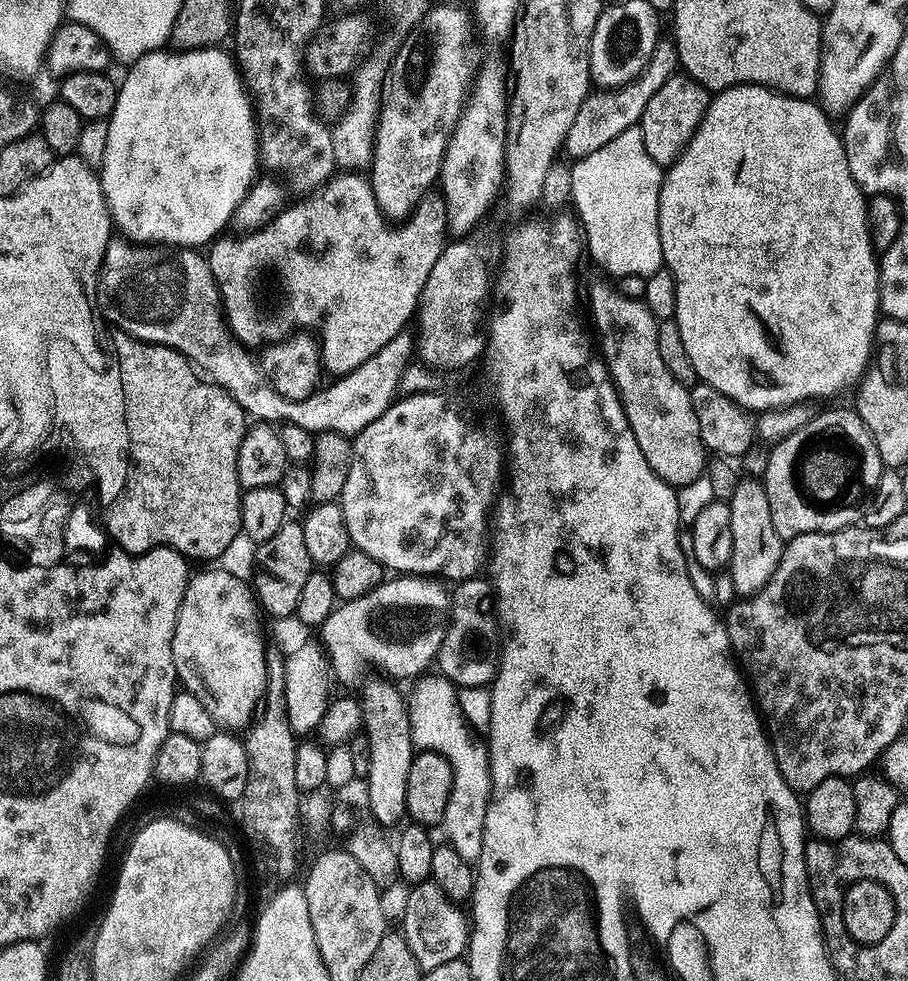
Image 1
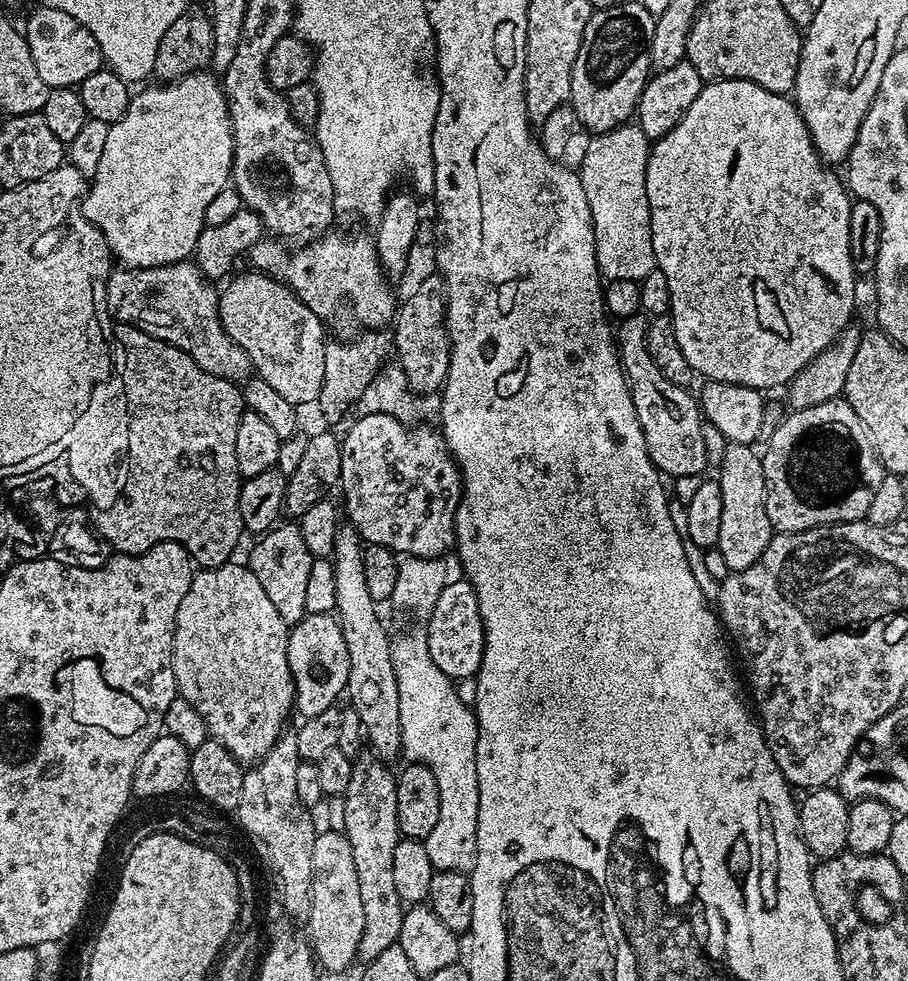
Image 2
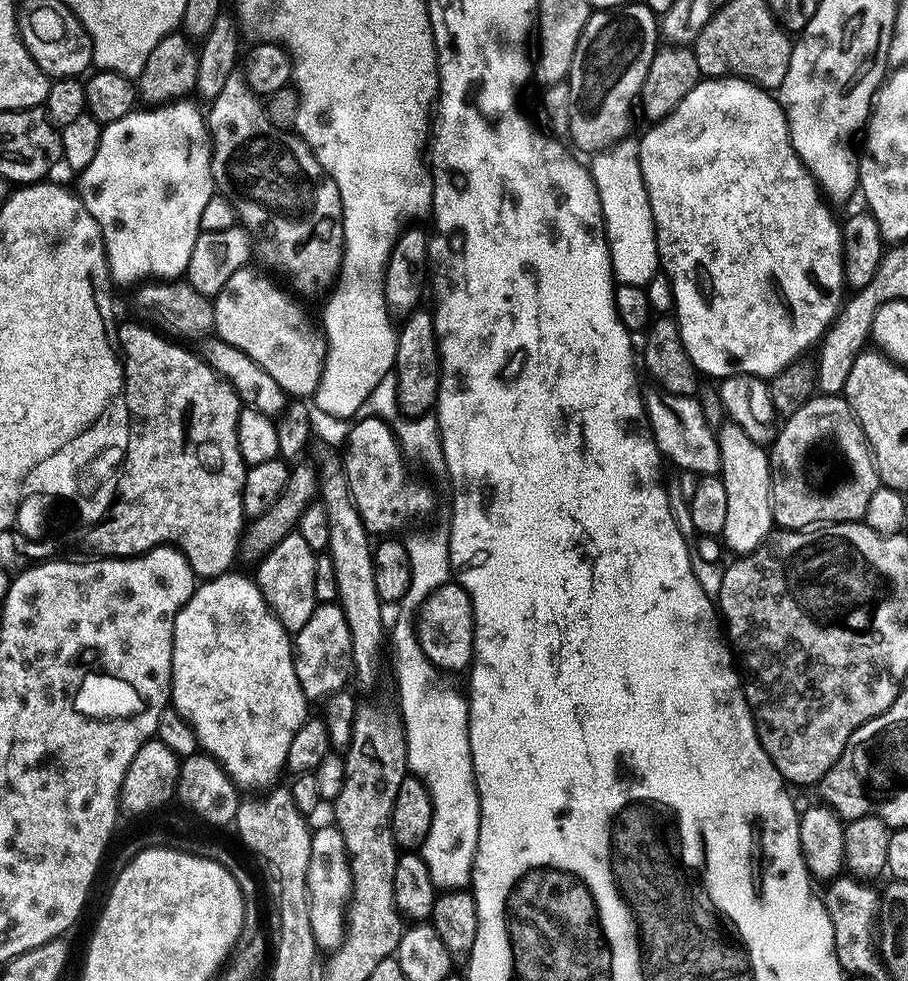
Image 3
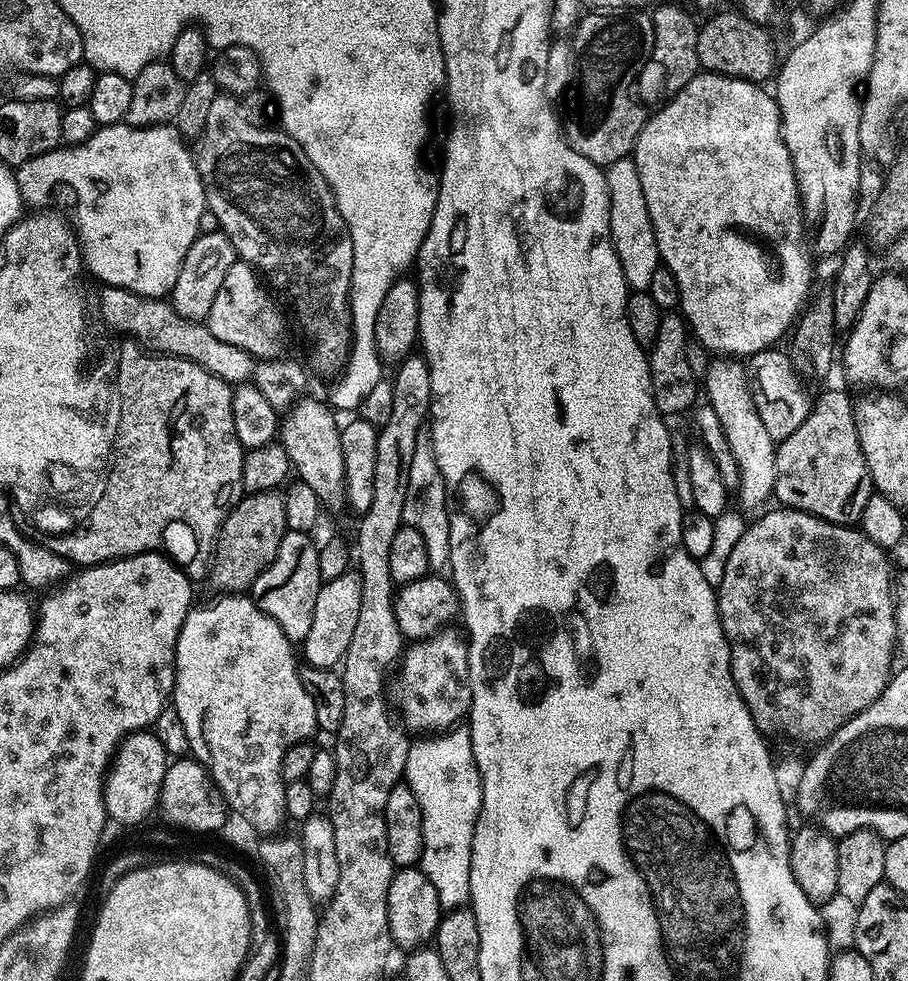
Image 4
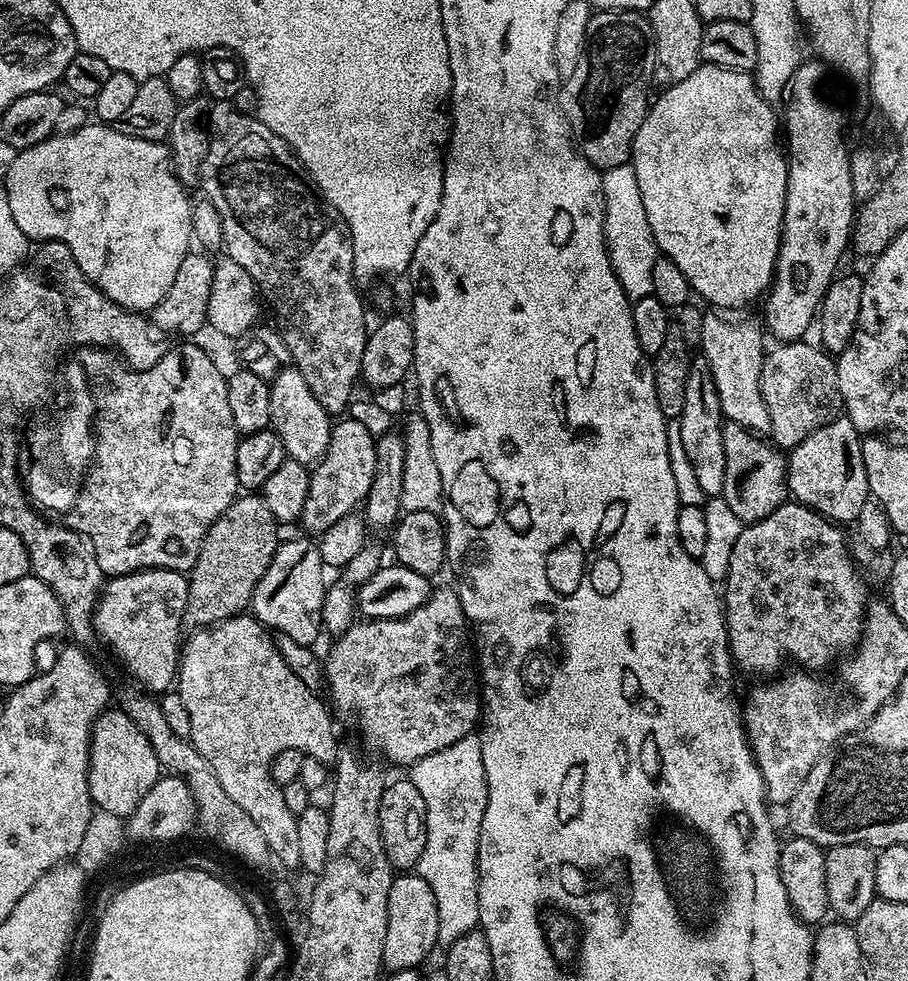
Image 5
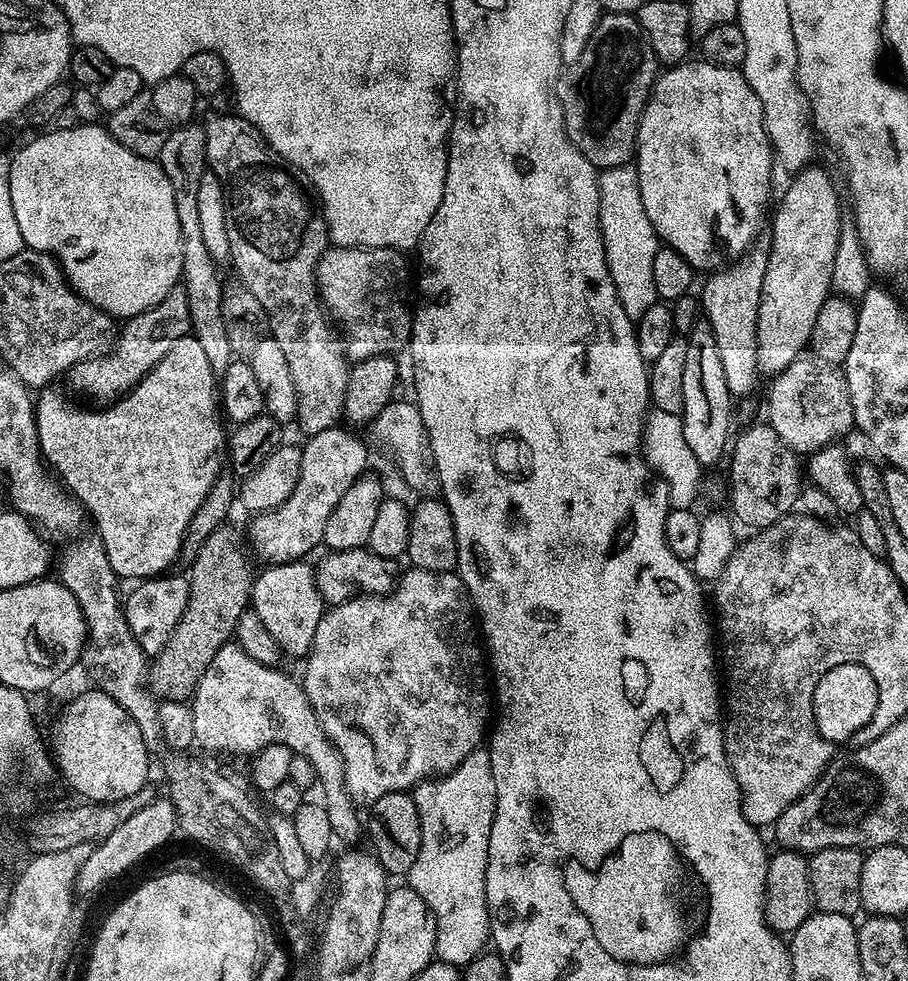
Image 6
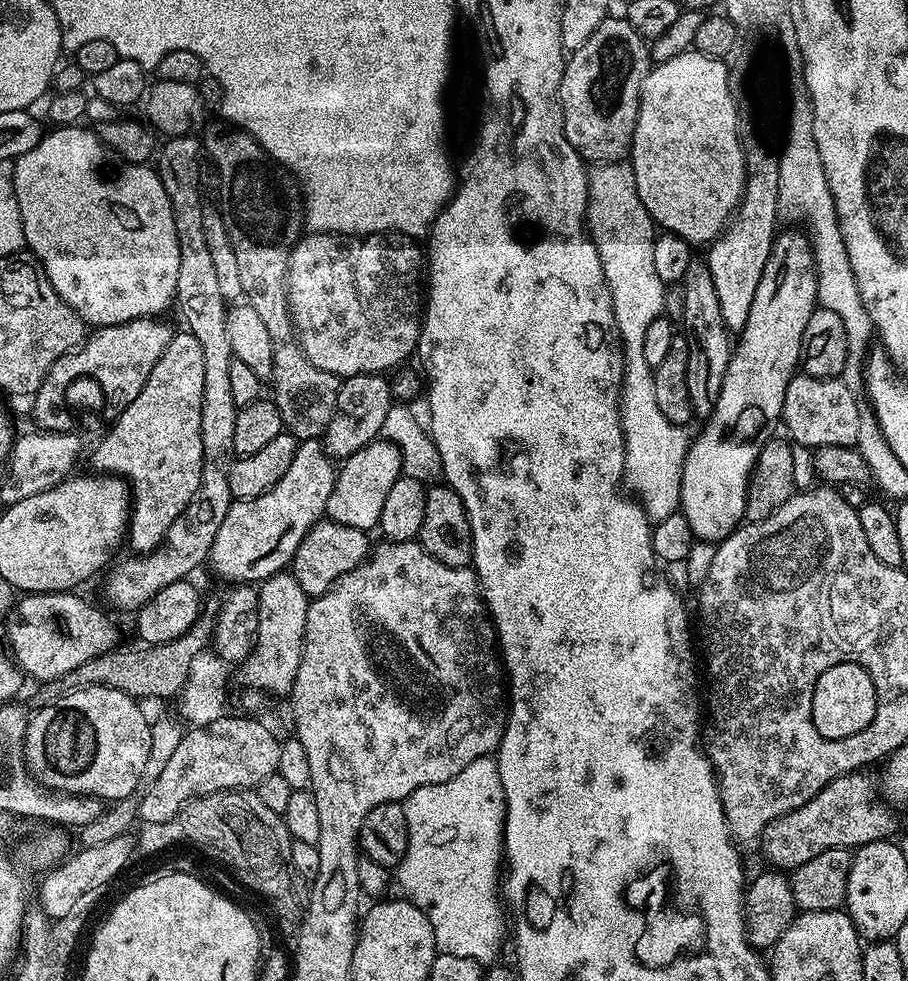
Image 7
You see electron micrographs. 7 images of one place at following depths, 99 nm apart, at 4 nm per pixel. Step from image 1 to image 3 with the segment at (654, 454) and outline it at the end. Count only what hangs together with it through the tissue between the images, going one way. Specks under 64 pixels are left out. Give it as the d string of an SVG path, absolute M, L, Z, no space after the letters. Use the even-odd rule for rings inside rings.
M660 390L646 396L646 419L661 457L673 460L677 469L700 476L715 476L720 471L720 447L714 428L703 417L702 406L691 396L669 396Z

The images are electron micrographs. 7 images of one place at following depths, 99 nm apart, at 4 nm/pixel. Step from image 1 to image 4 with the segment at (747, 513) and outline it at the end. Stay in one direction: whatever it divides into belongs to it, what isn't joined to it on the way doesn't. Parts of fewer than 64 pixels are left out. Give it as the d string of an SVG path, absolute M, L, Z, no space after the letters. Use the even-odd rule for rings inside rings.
M716 358L711 361L708 373L702 379L702 386L708 390L707 407L718 414L718 422L722 422L722 434L726 434L726 442L730 442L730 452L734 454L734 462L740 471L740 504L744 508L763 509L769 499L774 496L776 486L776 449L777 441L766 434L766 426L762 426L762 418L756 409L756 397L750 387L750 376L739 359Z

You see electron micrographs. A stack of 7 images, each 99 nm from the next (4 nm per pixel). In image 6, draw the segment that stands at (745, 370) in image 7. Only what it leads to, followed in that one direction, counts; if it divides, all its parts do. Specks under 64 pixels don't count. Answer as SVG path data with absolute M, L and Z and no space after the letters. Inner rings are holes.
M809 166L803 170L797 171L792 180L792 185L784 192L784 197L780 200L780 205L775 205L774 211L770 216L770 239L772 245L768 251L768 265L766 266L766 278L762 278L762 302L758 306L758 366L760 372L765 377L771 378L777 376L790 362L794 362L809 347L812 331L814 330L814 321L818 318L818 310L822 310L822 302L826 302L830 293L833 291L832 275L834 274L834 254L838 254L838 242L840 241L840 230L842 221L840 221L840 196L836 193L836 188L832 185L832 180L817 166Z

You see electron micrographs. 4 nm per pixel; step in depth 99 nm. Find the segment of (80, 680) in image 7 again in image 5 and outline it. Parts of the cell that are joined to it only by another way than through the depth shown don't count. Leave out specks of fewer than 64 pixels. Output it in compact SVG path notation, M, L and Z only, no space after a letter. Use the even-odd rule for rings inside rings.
M258 494L239 495L211 524L202 540L198 560L188 573L186 608L183 611L187 631L200 631L220 624L241 615L251 605L253 592L279 548L278 531L280 526Z

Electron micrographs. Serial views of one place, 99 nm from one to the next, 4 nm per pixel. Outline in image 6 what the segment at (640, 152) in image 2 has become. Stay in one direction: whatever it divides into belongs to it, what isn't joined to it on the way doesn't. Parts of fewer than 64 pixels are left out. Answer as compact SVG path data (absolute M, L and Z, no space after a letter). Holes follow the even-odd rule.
M631 163L617 168L606 168L600 177L600 233L604 239L604 253L608 269L618 290L622 310L633 322L642 318L650 306L658 303L654 290L654 254L658 237L650 218L646 218L646 206L642 206L642 190L638 186L638 174Z

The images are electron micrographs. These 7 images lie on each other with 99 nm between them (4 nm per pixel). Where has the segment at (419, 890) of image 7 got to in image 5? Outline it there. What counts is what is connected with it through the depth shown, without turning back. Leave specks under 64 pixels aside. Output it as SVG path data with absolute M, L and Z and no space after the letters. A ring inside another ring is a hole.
M479 735L458 738L454 746L438 750L411 765L410 778L426 802L426 850L414 869L434 890L438 902L438 941L447 946L458 942L462 934L477 931L478 910L478 838L486 814L488 787L482 766L482 742Z

